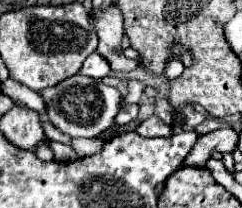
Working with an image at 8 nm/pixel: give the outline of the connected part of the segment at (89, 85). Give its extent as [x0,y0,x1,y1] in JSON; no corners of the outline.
[39,74,121,138]

